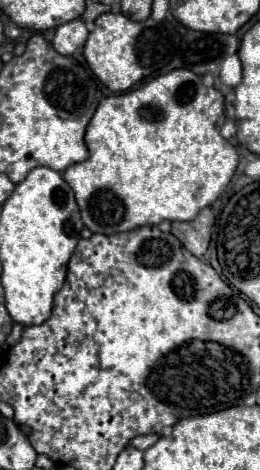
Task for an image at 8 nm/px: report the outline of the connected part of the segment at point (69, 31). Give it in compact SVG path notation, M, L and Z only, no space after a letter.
M78 18L78 20L66 22L56 28L52 46L56 52L60 52L64 56L72 56L80 46L84 46L86 38L88 38L88 30L86 30L84 22Z

